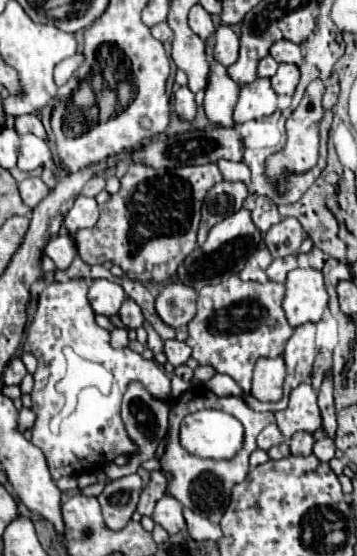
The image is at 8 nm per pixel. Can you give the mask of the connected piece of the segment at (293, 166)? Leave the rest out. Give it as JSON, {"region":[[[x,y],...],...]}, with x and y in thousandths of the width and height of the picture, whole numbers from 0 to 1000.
{"region":[[[882,142],[866,149],[838,192],[810,207],[804,214],[804,261],[776,272],[770,279],[754,282],[748,290],[748,318],[776,329],[776,340],[793,344],[793,315],[798,311],[849,311],[882,300],[888,293],[888,272],[894,272],[894,221],[905,210],[905,192],[899,192],[899,174],[905,174],[910,153],[899,142]]]}

